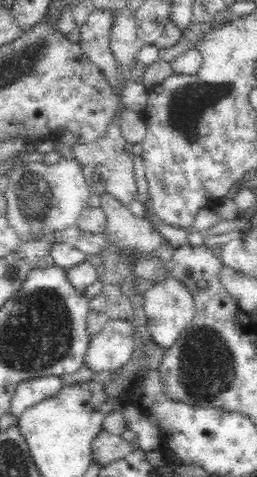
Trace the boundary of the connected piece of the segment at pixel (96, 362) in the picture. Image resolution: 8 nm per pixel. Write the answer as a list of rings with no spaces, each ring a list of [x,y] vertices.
[[[126,319],[109,320],[89,342],[84,355],[85,367],[91,373],[113,373],[131,358],[135,326]]]

